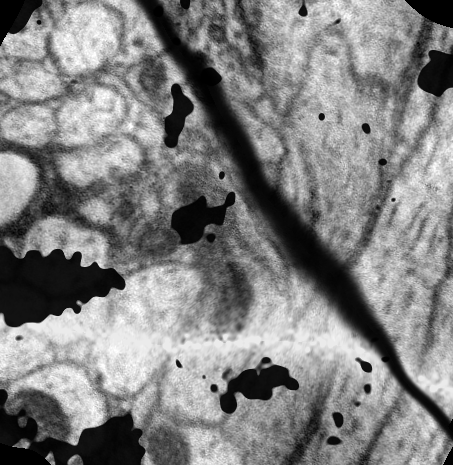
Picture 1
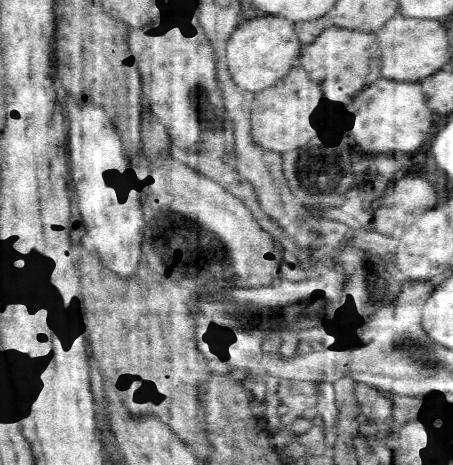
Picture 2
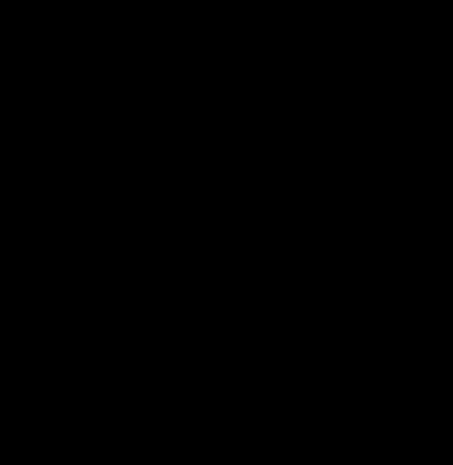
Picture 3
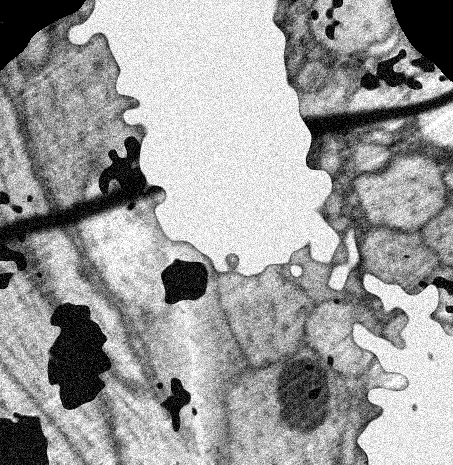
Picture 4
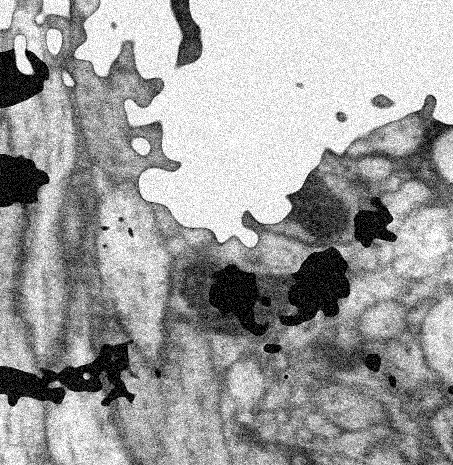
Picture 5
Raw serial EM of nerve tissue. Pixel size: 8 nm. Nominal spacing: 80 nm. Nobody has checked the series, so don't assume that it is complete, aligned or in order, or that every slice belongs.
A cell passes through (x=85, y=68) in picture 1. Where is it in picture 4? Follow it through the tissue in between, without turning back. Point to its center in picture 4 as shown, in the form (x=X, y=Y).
(x=347, y=18)

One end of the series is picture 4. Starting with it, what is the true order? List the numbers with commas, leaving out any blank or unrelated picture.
4, 5, 1, 2

